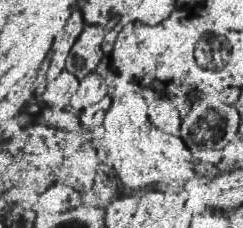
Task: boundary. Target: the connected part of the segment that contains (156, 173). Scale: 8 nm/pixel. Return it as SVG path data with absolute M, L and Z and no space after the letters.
M113 94L111 98L111 106L105 112L103 118L103 128L105 128L105 150L111 158L113 170L119 178L124 188L141 188L157 185L157 182L165 182L165 184L185 184L191 176L193 176L193 154L191 150L183 144L181 138L173 138L167 132L161 132L157 128L153 128L153 124L149 124L149 114L147 114L147 102L141 94Z

